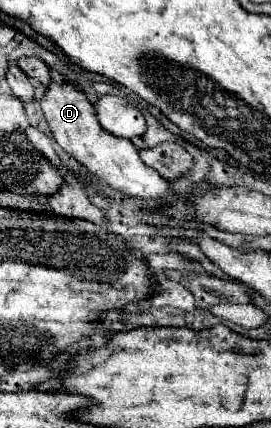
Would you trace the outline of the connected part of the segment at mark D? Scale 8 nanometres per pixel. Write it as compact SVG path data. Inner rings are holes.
M52 83L40 103L56 143L68 155L72 155L78 163L82 163L90 171L90 175L104 181L112 189L122 191L124 195L140 197L140 199L150 197L150 199L164 201L164 195L168 193L168 181L158 171L154 171L144 161L140 161L138 147L130 139L116 137L96 123L92 103L74 85L60 87Z

